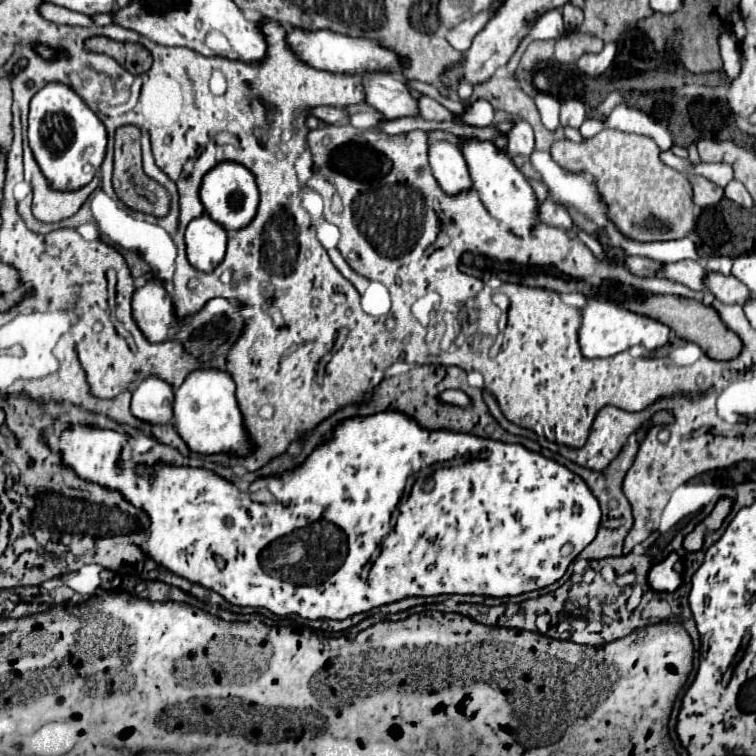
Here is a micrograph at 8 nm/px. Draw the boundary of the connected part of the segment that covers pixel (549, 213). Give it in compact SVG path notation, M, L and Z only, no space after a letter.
M542 201L540 203L540 221L550 225L550 227L558 227L558 229L572 229L572 219L568 215L566 209L560 209L560 205L552 205L552 201Z

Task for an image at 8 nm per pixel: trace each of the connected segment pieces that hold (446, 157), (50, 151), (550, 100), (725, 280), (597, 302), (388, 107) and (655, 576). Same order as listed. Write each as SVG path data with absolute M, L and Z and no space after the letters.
M438 141L436 147L430 147L430 169L432 169L432 175L434 179L438 181L438 187L448 195L448 197L456 197L460 193L468 193L472 191L472 177L470 177L470 171L468 171L468 163L462 155L462 151L454 145L454 143L448 143L448 141Z
M48 83L30 103L28 143L34 159L56 191L78 191L98 173L106 155L106 127L98 115L64 83Z
M538 92L532 96L539 110L544 126L551 131L558 129L560 124L561 102L553 95Z
M708 273L706 275L706 285L708 291L714 293L714 297L726 305L746 305L752 299L750 289L736 281L736 277L732 275L720 275L720 273Z
M588 299L588 303L582 307L582 323L578 329L578 345L586 359L594 357L612 357L620 351L626 351L634 345L644 345L648 349L658 349L666 345L670 329L658 321L652 321L650 317L632 313L624 307L618 307L614 303L608 303L604 299Z
M364 73L360 75L360 81L364 85L366 103L380 111L386 119L418 115L418 101L410 95L410 89L398 75Z
M670 553L664 561L656 563L648 573L648 585L660 593L672 593L680 587L684 573L684 559Z

